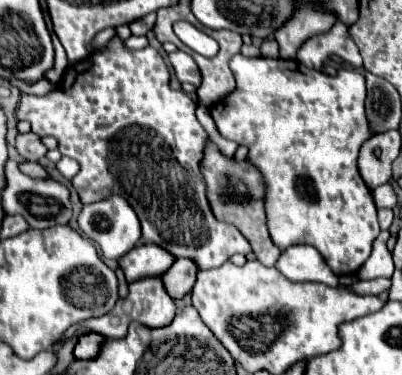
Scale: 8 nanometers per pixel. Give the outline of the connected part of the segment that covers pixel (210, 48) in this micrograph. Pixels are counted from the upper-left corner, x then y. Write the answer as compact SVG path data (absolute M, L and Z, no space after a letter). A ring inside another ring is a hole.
M175 22L173 30L185 46L189 46L191 50L195 50L197 54L201 54L205 58L213 58L219 52L219 44L189 22Z

